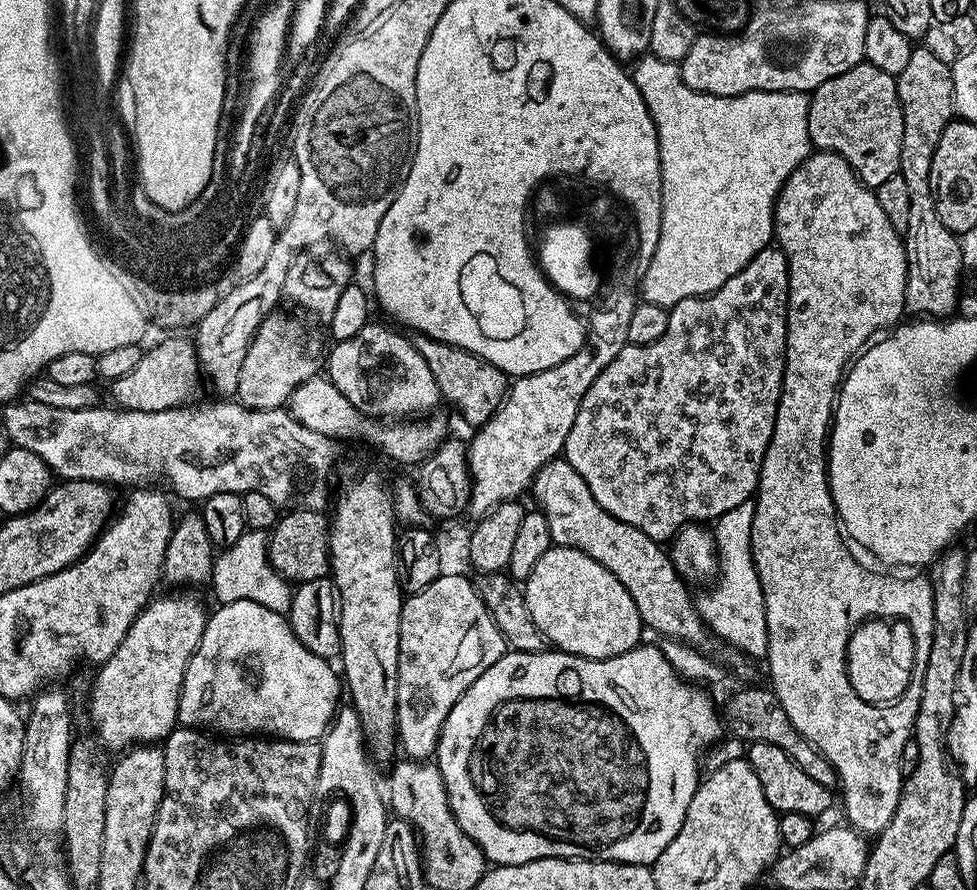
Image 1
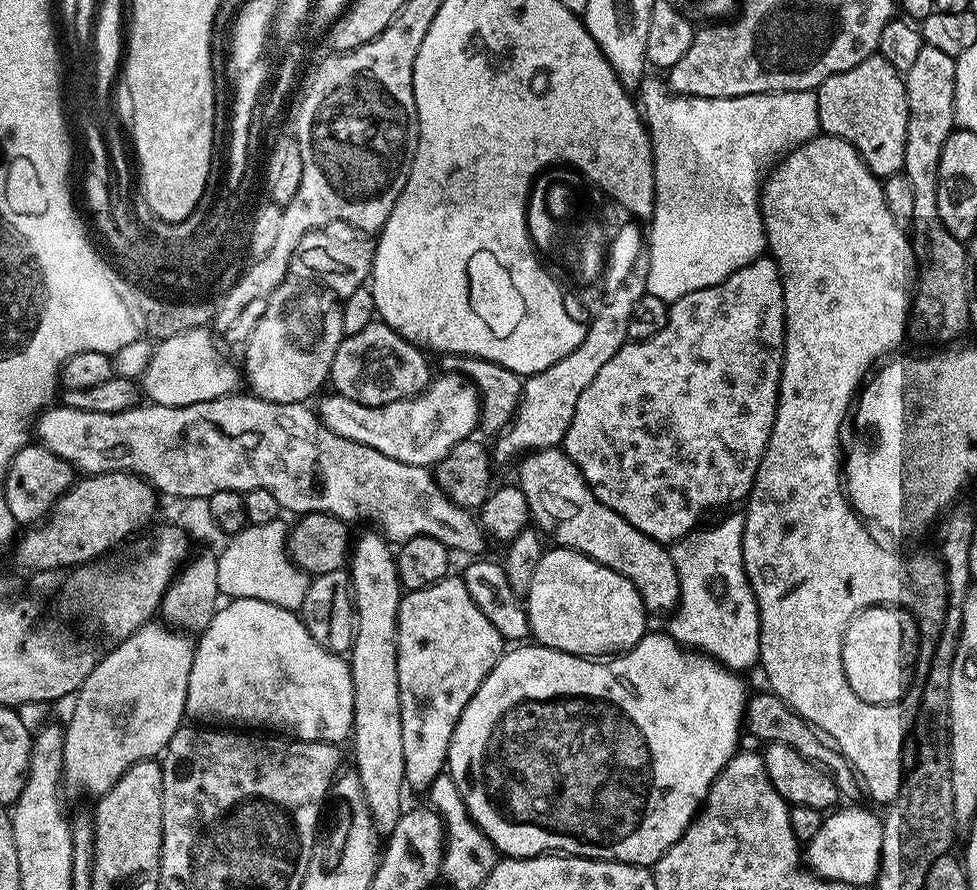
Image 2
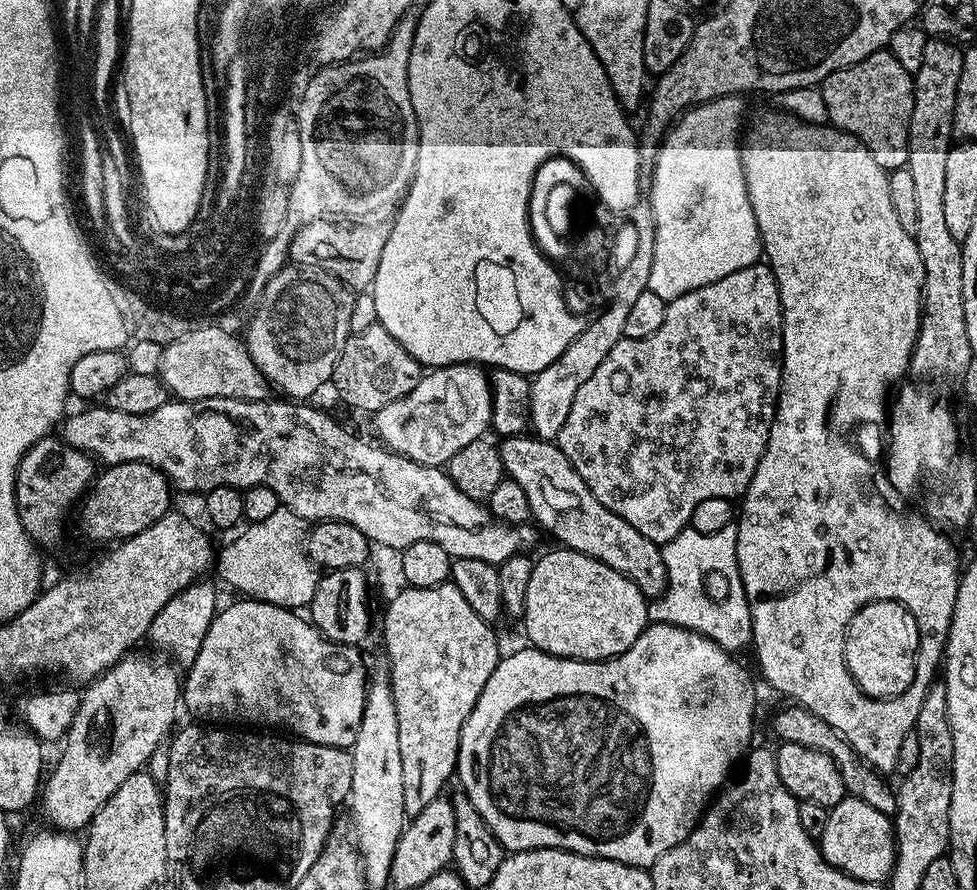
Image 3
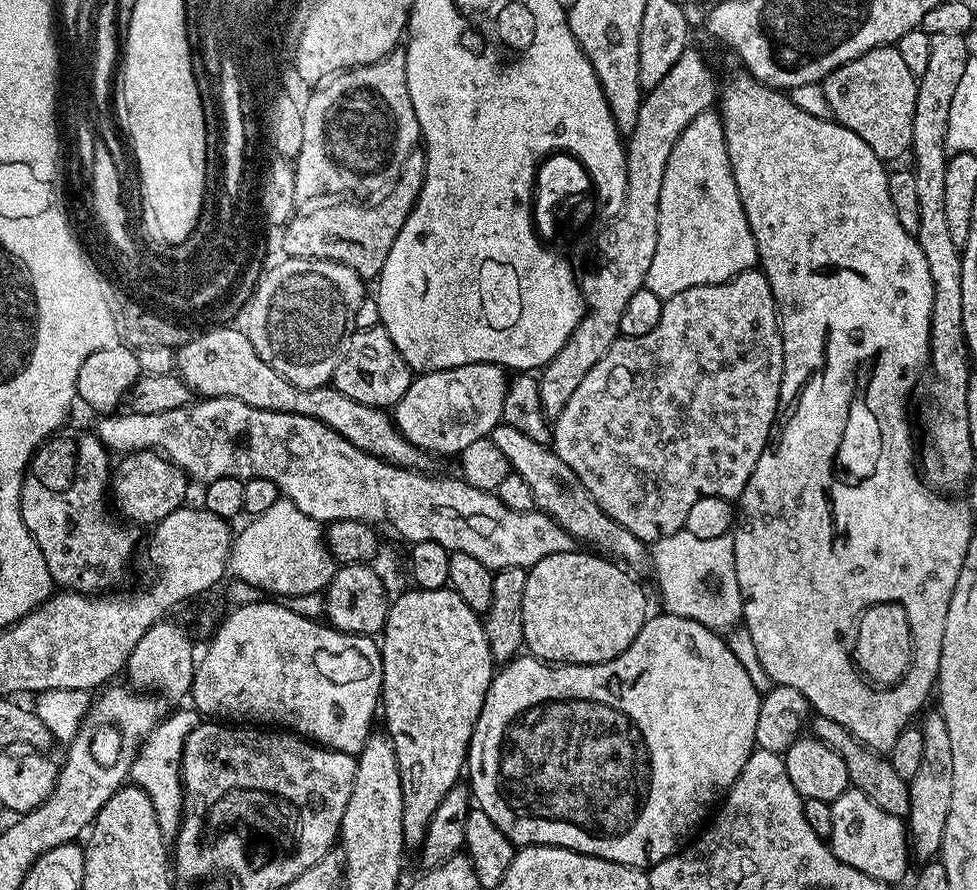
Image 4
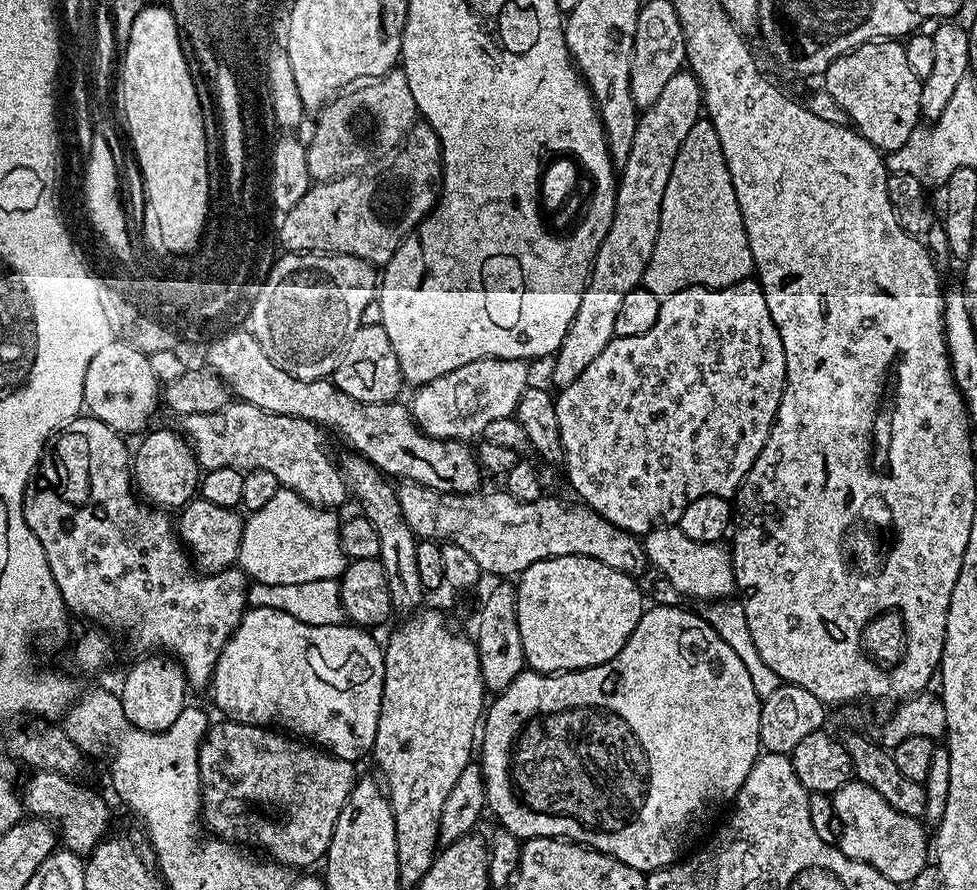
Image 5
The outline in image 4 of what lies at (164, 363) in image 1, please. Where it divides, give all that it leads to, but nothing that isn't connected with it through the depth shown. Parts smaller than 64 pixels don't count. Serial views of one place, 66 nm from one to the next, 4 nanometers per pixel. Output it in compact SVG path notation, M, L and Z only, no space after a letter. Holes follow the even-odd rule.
M212 326L209 332L204 332L201 336L193 335L188 347L175 349L174 368L188 388L197 393L200 391L205 397L229 396L255 408L302 414L330 426L354 446L380 460L388 461L389 464L417 470L429 467L429 453L411 444L400 433L396 421L385 409L354 402L354 398L346 398L346 394L342 394L334 386L300 389L292 385L258 356L244 330L232 327Z

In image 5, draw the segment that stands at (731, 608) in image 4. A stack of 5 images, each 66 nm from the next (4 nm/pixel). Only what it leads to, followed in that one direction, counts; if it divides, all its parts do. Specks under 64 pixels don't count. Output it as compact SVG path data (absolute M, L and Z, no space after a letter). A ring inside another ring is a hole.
M669 526L653 528L643 537L642 552L646 560L648 556L649 562L669 580L665 581L681 597L693 596L701 602L711 602L731 597L737 591L732 557L723 543L694 542L694 538L686 538L686 534L682 534L679 526Z

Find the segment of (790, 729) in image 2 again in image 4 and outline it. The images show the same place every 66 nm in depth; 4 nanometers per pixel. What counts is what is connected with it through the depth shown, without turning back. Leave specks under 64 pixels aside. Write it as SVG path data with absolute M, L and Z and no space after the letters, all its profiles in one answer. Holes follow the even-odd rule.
M813 715L810 726L811 724L811 735L815 736L817 740L826 741L836 751L838 758L842 758L842 762L846 762L848 783L851 787L866 794L866 798L870 798L870 802L874 802L874 806L886 810L886 814L894 814L901 818L907 817L910 810L908 781L898 778L894 766L890 766L887 755L875 752L873 748L867 748L861 740L854 738L854 734L850 734L850 730L846 730L846 726L838 726L838 722L828 720L824 716Z

